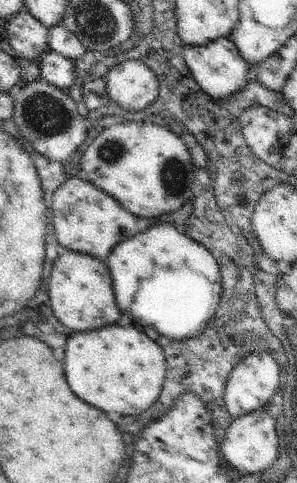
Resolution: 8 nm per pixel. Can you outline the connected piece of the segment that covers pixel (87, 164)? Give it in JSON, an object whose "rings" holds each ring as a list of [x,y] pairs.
{"rings":[[[121,122],[107,126],[84,152],[80,176],[113,196],[136,217],[157,218],[193,199],[197,168],[183,140],[165,126]]]}

